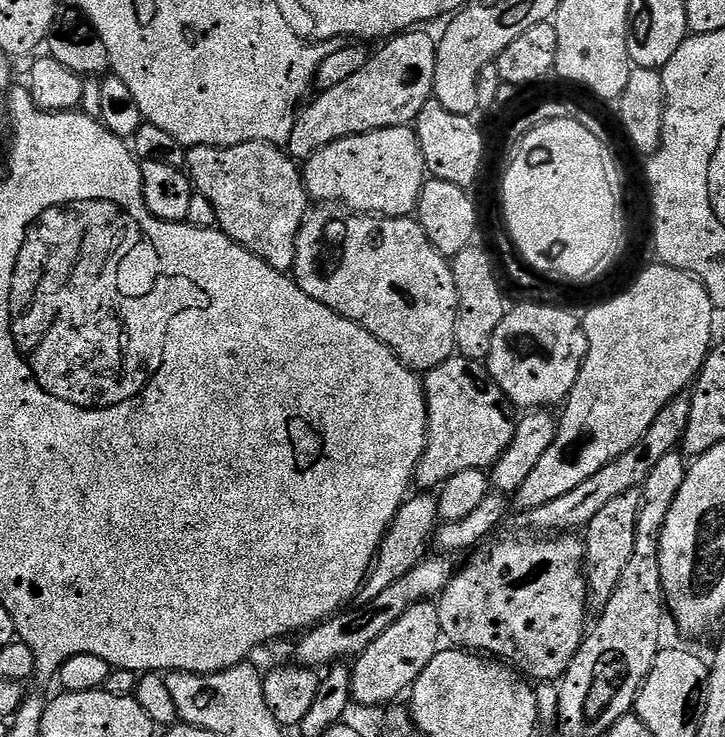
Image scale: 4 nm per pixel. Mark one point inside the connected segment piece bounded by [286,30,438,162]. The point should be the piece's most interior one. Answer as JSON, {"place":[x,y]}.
{"place":[389,92]}

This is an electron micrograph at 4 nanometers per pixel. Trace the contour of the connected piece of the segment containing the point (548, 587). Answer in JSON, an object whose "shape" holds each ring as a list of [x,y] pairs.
{"shape":[[[564,534],[553,544],[519,544],[516,540],[504,540],[501,544],[496,544],[492,548],[492,553],[487,556],[484,550],[477,551],[476,556],[468,565],[461,567],[452,580],[444,588],[438,597],[436,609],[438,610],[438,622],[440,623],[440,631],[443,639],[448,640],[449,645],[455,646],[460,650],[471,650],[476,654],[487,654],[492,658],[499,658],[501,661],[507,662],[517,672],[523,674],[532,682],[556,682],[563,677],[565,670],[570,666],[570,662],[578,654],[581,642],[584,641],[586,635],[586,627],[584,628],[584,619],[590,613],[590,605],[588,602],[588,581],[584,578],[584,542],[579,535]]]}

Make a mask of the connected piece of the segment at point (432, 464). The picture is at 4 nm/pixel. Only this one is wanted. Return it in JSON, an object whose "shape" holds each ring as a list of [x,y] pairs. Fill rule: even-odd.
{"shape":[[[453,354],[442,366],[423,373],[428,399],[428,444],[416,467],[414,484],[420,490],[436,490],[462,470],[491,469],[510,446],[517,421],[512,420],[507,396],[479,360]]]}

